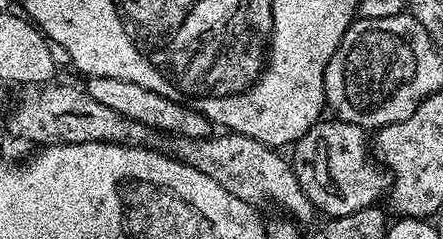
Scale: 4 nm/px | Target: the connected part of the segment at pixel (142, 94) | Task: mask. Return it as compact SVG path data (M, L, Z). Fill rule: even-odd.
M89 75L86 80L86 83L83 83L83 89L87 94L95 97L95 101L99 101L100 104L107 105L107 109L115 109L115 113L123 117L131 117L131 121L139 121L165 134L185 136L188 139L206 139L214 134L214 124L203 117L200 110L173 100L169 96L157 94L152 88L135 85L131 80L119 77Z

